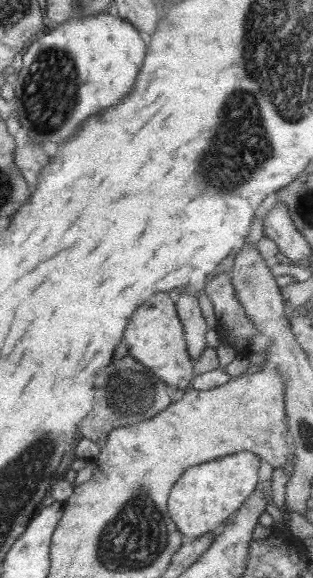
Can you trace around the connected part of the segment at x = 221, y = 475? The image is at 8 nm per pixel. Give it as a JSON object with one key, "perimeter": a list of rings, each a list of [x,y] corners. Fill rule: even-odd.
{"perimeter":[[[250,451],[219,457],[185,469],[169,495],[169,513],[183,536],[199,538],[221,528],[256,490],[260,459]]]}

